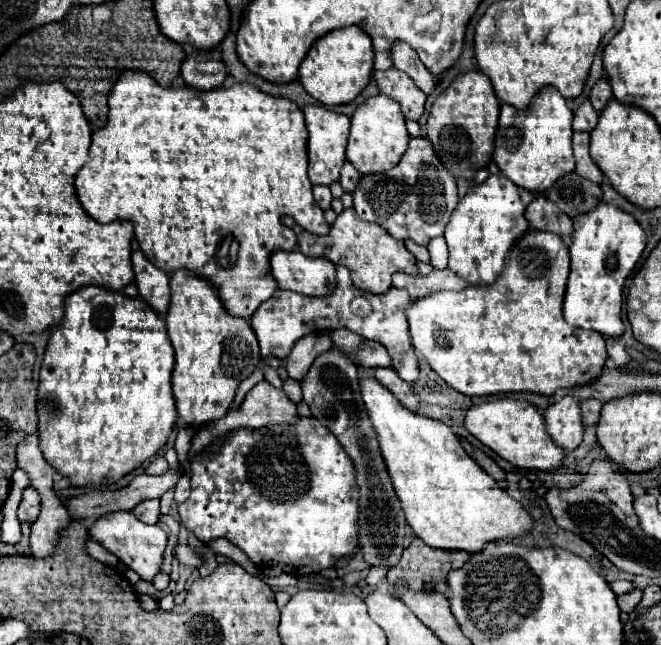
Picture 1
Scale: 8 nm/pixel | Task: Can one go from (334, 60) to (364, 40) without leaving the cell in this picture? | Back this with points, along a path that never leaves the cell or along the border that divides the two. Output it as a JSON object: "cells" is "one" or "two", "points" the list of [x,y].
{"cells":"one","points":[[332,56],[352,55]]}

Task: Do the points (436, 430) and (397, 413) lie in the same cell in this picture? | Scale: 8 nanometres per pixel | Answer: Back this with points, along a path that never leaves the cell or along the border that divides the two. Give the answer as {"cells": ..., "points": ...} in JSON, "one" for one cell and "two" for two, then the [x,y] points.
{"cells":"one","points":[[417,422]]}

